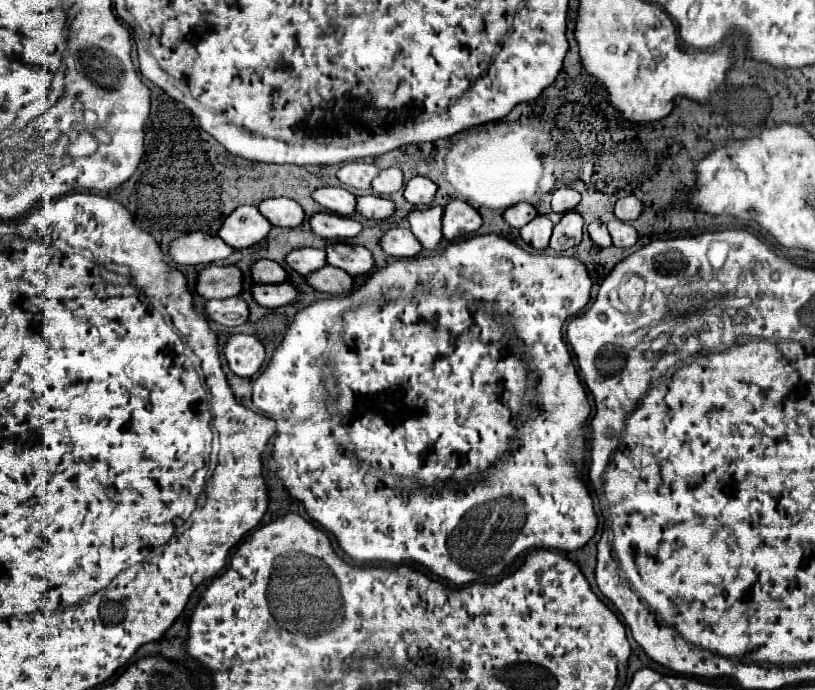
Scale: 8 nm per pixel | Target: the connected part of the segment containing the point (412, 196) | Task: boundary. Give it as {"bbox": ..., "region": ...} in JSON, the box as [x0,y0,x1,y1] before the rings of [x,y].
{"bbox":[403,176,437,206],"region":[[[415,176],[415,178],[411,178],[411,180],[405,184],[403,196],[405,196],[407,202],[411,202],[411,204],[417,206],[417,204],[427,204],[427,202],[431,202],[433,196],[435,196],[435,192],[437,192],[437,186],[435,186],[429,178],[425,178],[425,176]]]}

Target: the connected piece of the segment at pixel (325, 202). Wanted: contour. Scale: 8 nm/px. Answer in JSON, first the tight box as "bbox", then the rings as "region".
{"bbox":[311,188,355,216],"region":[[[317,188],[311,198],[321,206],[347,206],[347,208],[327,208],[341,216],[351,216],[355,212],[355,196],[345,188]]]}

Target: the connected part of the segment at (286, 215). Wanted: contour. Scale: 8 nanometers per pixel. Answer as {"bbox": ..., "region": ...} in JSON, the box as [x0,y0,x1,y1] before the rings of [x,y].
{"bbox":[259,198,305,228],"region":[[[271,198],[263,200],[259,204],[259,212],[273,224],[273,226],[283,226],[283,228],[293,228],[299,226],[305,218],[303,208],[291,200],[291,198]]]}

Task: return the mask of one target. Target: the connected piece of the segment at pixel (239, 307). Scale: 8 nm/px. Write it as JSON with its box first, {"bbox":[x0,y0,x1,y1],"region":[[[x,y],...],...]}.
{"bbox":[203,296,249,326],"region":[[[239,296],[225,298],[225,300],[205,300],[203,308],[205,308],[205,314],[209,320],[223,324],[223,326],[245,324],[247,316],[249,316],[247,304]]]}

